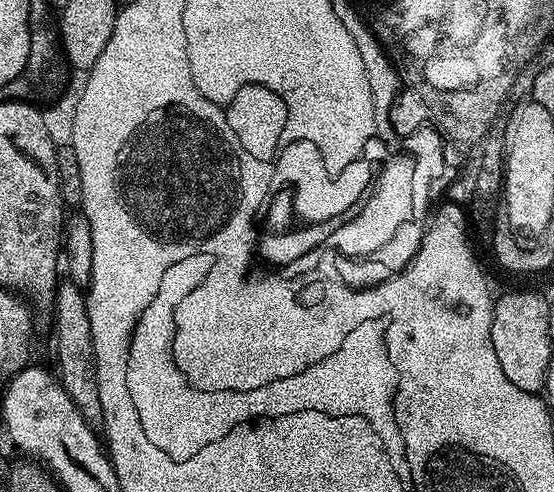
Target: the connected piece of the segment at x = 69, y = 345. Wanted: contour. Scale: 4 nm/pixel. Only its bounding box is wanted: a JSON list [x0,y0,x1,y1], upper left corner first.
[54,278,103,426]

